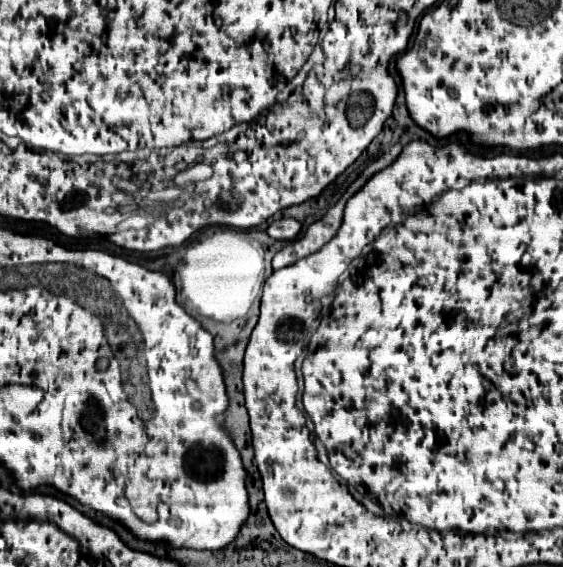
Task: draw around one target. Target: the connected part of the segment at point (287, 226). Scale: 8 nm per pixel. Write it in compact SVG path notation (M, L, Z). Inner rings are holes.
M281 217L281 219L273 221L265 231L267 231L267 235L273 237L273 239L293 241L293 239L299 235L299 231L301 231L301 223L295 221L295 219L285 219L285 217Z

